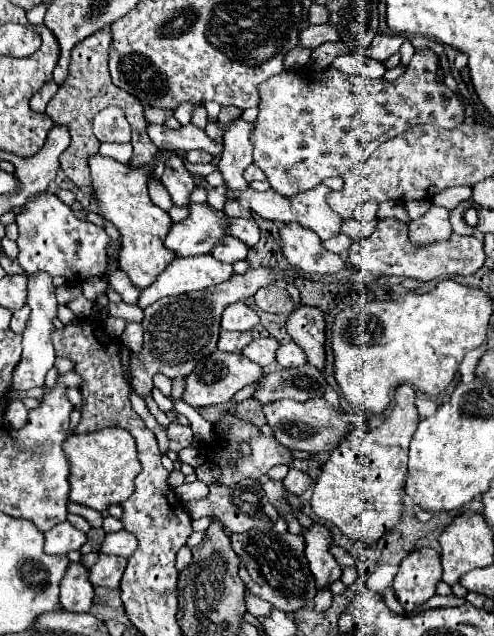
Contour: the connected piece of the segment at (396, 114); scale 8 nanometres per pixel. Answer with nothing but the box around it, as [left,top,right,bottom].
[251,49,465,197]

